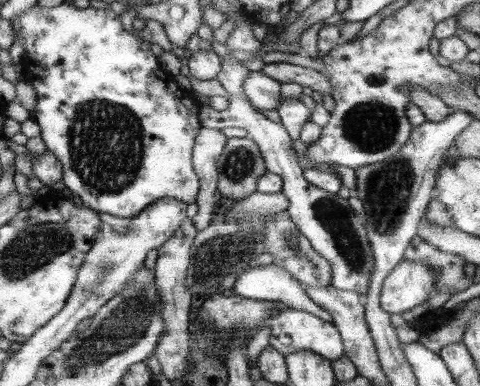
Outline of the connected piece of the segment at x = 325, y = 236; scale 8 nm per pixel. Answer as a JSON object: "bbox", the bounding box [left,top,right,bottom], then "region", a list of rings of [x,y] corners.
{"bbox":[198,52,374,300],"region":[[[228,52],[221,59],[220,73],[215,77],[230,93],[230,106],[226,110],[215,110],[213,107],[202,105],[198,111],[201,127],[222,130],[224,127],[238,127],[246,129],[247,137],[258,144],[261,156],[264,158],[268,171],[278,174],[283,181],[281,192],[287,197],[286,212],[296,225],[301,235],[311,243],[320,256],[328,259],[332,266],[331,285],[340,290],[352,291],[360,294],[362,300],[366,297],[370,274],[374,268],[372,246],[367,236],[362,220],[348,200],[338,194],[324,191],[312,185],[303,174],[303,167],[299,163],[296,150],[292,147],[293,139],[282,122],[274,122],[255,110],[243,92],[244,80],[248,77],[250,69],[244,63],[229,56]]]}

